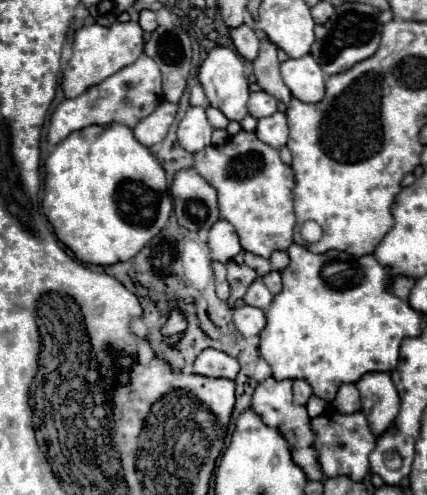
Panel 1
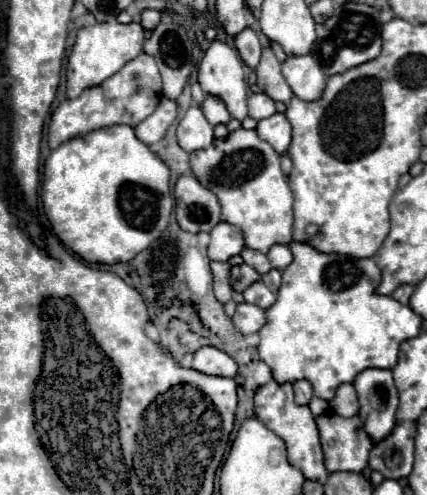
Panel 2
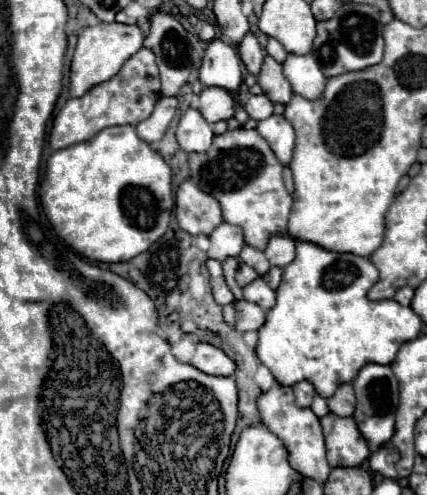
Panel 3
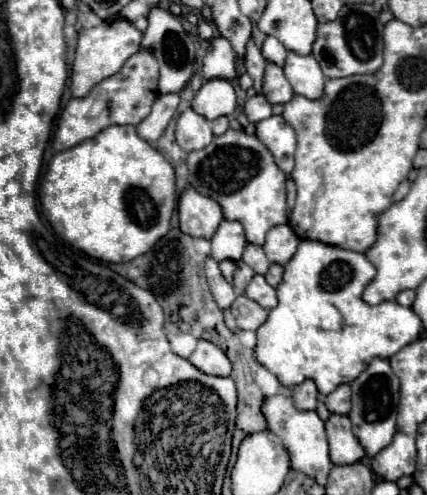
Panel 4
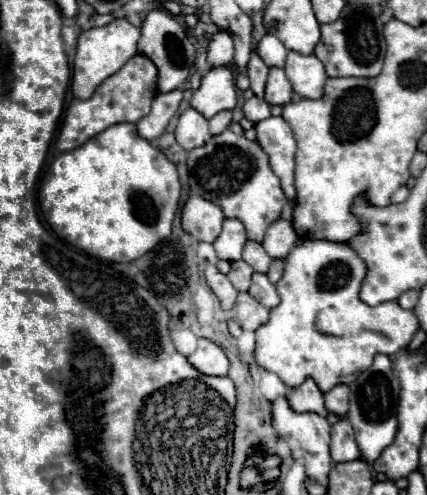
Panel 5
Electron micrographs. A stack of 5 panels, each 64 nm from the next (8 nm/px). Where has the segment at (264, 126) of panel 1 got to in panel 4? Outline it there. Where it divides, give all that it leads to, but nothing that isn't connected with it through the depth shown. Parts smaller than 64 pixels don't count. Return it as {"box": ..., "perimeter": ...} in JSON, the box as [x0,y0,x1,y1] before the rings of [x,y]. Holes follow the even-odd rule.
{"box":[256,116,296,174],"perimeter":[[[270,116],[258,122],[256,136],[272,152],[276,166],[284,174],[290,174],[294,168],[296,138],[294,138],[294,130],[286,124],[286,120],[282,116]]]}

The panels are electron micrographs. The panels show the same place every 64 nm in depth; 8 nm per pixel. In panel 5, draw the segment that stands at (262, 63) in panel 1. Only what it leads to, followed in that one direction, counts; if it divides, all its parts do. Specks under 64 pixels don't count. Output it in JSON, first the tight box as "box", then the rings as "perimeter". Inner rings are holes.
{"box":[266,68,294,106],"perimeter":[[[270,68],[268,82],[266,82],[266,100],[268,104],[278,104],[284,106],[294,98],[294,90],[290,80],[286,78],[284,70],[280,68]]]}

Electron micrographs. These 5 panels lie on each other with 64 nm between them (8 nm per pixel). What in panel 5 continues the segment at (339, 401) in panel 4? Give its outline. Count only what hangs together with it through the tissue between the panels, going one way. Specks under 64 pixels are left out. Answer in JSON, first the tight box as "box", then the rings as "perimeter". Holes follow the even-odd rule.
{"box":[324,384,350,416],"perimeter":[[[340,384],[336,388],[332,388],[330,392],[324,394],[324,402],[326,402],[326,408],[330,412],[336,412],[340,416],[346,416],[348,412],[348,394],[350,394],[350,388]]]}

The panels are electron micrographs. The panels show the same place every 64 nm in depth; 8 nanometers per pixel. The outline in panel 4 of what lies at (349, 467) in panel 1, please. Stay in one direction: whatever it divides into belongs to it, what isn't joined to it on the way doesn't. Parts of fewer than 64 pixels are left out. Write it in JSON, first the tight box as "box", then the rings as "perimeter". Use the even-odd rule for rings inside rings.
{"box":[326,414,364,464],"perimeter":[[[332,414],[326,420],[326,434],[330,444],[330,460],[334,464],[354,464],[364,458],[364,448],[352,434],[352,424],[348,416]]]}

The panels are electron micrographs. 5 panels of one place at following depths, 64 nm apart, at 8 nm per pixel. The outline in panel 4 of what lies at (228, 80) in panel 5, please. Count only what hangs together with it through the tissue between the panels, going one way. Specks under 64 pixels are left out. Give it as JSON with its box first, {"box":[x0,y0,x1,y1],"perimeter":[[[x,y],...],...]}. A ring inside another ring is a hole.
{"box":[192,80,236,120],"perimeter":[[[206,80],[192,100],[192,108],[208,120],[230,116],[236,108],[236,92],[230,80]]]}

